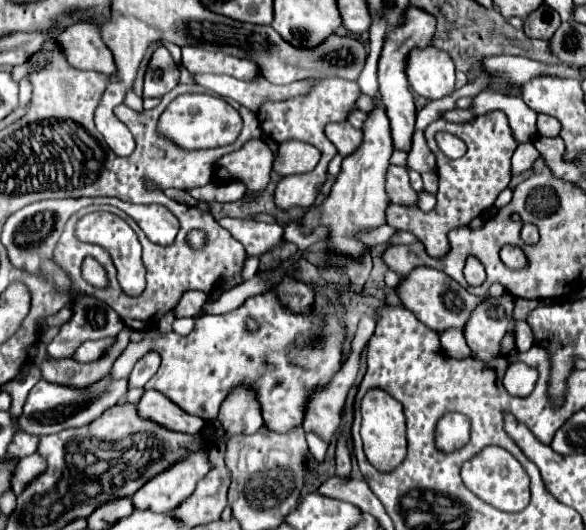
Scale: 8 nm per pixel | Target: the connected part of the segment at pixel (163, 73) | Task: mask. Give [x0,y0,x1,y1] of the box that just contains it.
[144,46,180,98]

